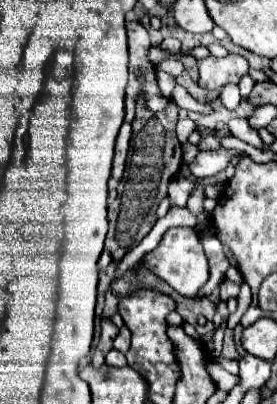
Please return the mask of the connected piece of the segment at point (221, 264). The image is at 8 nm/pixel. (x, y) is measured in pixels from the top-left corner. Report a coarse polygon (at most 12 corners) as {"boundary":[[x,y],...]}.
{"boundary":[[201,238],[209,260],[209,280],[195,298],[209,296],[223,280],[229,262],[217,238]]}

